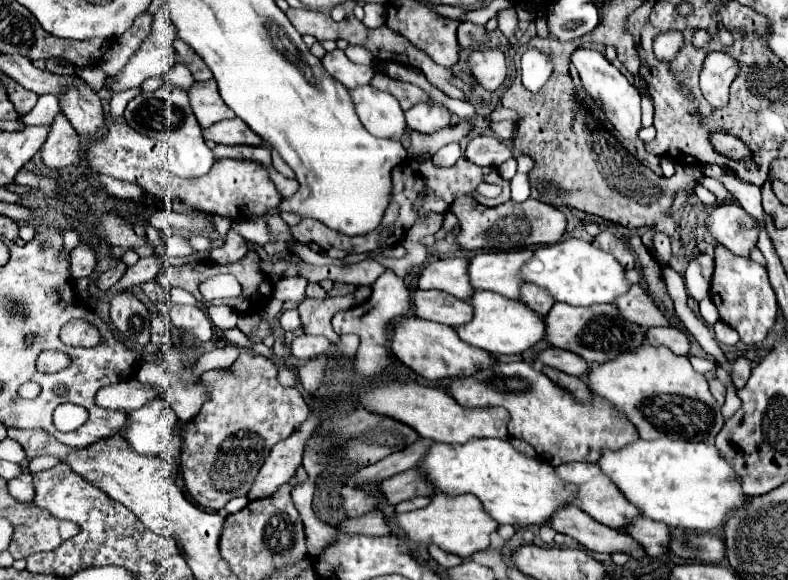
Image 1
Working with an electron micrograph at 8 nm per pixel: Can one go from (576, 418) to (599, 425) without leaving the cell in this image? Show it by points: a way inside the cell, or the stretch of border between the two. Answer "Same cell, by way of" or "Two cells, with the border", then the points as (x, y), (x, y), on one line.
Same cell, by way of (588, 424)

